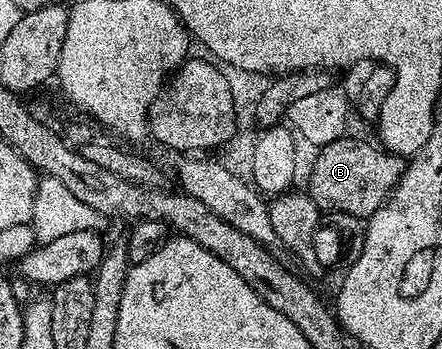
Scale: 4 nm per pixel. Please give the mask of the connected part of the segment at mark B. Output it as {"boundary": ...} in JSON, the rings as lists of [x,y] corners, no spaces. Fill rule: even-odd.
{"boundary":[[[345,136],[315,151],[306,192],[321,211],[352,214],[364,220],[390,197],[393,188],[400,183],[406,162],[401,155],[374,146]]]}

